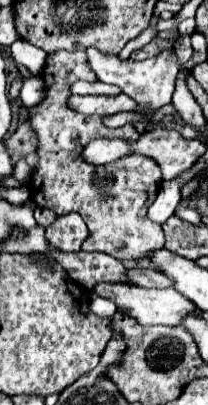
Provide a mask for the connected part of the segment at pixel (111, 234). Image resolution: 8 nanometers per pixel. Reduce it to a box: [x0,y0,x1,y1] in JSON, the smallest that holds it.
[28,50,164,260]

